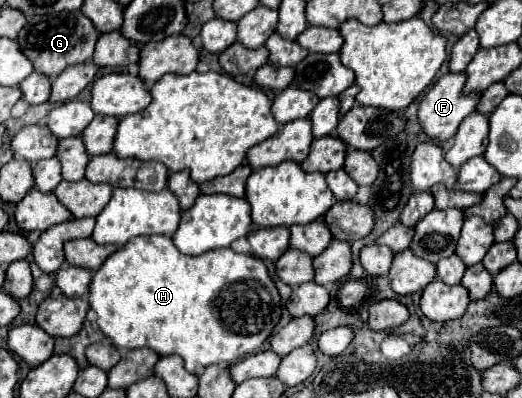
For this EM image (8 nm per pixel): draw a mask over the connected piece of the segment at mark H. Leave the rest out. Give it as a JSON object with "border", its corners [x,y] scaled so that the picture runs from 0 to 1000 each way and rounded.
{"border":[[[268,590],[218,631],[176,691],[169,766],[188,791],[192,832],[226,882],[284,872],[307,897],[341,887],[364,937],[379,922],[452,912],[494,882],[517,847],[540,786],[533,726],[502,651],[448,636],[444,626],[406,626],[398,636],[360,646],[333,621],[322,590]]]}

